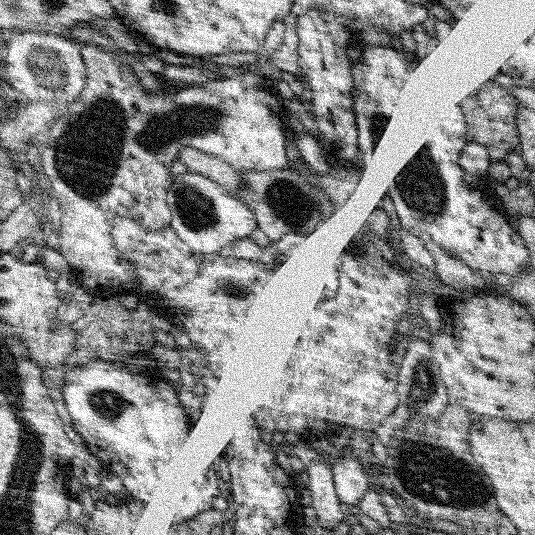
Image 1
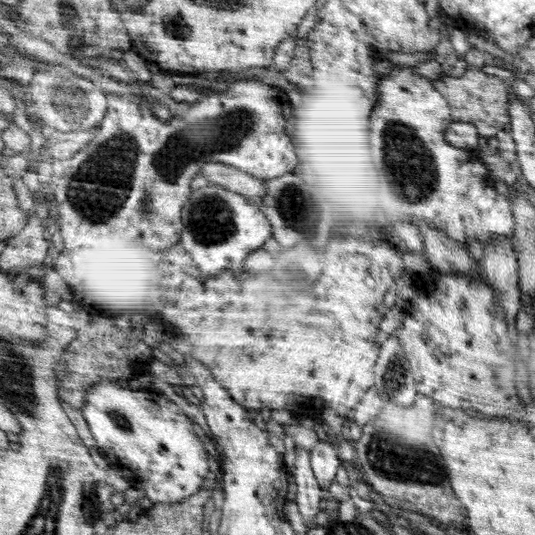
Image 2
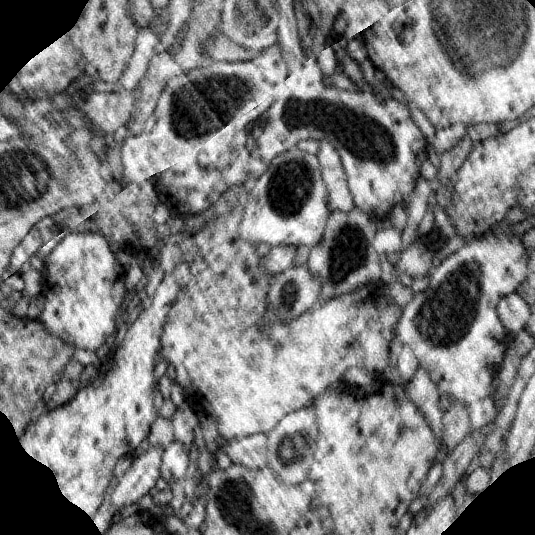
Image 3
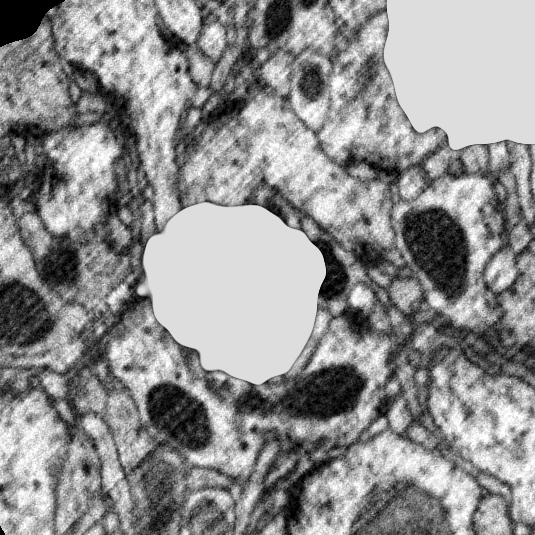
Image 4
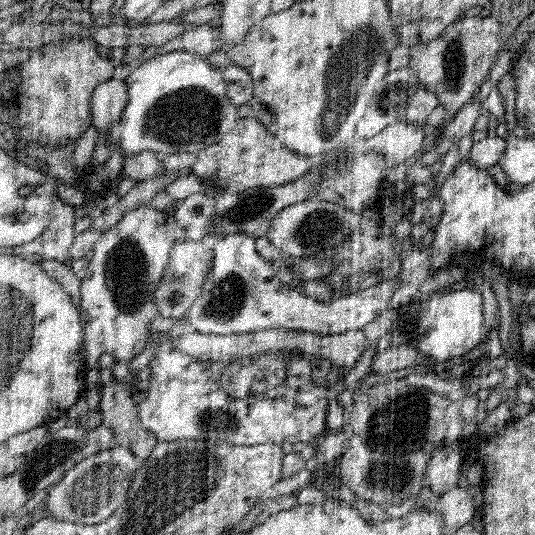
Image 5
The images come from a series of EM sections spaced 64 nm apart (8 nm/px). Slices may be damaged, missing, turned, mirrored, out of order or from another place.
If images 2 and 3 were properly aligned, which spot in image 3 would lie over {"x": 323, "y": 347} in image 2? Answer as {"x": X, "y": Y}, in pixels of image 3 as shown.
{"x": 245, "y": 368}

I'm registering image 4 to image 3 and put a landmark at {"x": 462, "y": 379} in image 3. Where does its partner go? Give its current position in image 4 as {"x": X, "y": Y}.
{"x": 467, "y": 190}

